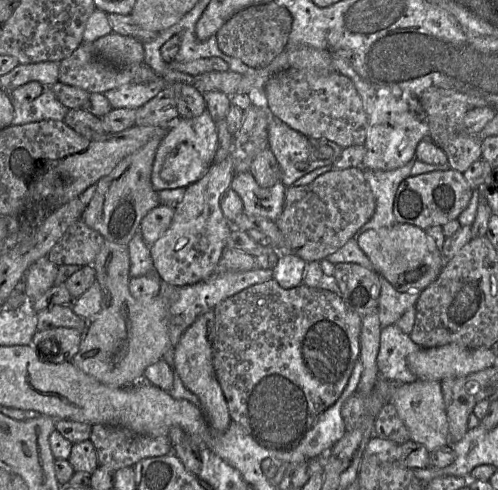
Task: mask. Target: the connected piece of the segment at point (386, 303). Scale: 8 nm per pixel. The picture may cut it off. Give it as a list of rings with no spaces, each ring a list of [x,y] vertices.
[[[382,275],[380,277],[380,297],[378,304],[379,322],[382,327],[395,324],[402,314],[415,305],[420,291],[410,289],[408,292],[397,291]]]

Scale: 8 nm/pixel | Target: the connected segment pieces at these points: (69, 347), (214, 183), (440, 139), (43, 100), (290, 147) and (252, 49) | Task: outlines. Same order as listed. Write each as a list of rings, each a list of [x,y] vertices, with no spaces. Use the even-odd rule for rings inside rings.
[[[67,327],[37,331],[32,340],[40,358],[50,363],[71,362],[80,349],[83,332]]]
[[[232,157],[211,163],[205,174],[185,189],[182,200],[174,205],[174,216],[165,233],[152,245],[150,253],[156,274],[163,282],[185,286],[209,279],[218,270],[222,251],[226,247],[232,224],[221,211],[220,199],[231,188]]]
[[[430,88],[418,98],[424,100],[423,110],[429,127],[428,137],[445,152],[450,168],[465,172],[472,163],[481,158],[482,152],[481,140],[461,131],[461,123],[471,109],[467,103],[467,95],[450,89]]]
[[[45,87],[40,96],[28,103],[19,103],[11,98],[14,108],[13,125],[23,125],[41,120],[63,120],[68,108],[54,95],[51,87]]]
[[[271,117],[268,125],[268,145],[274,154],[280,171],[281,181],[286,186],[293,186],[293,183],[311,172],[312,170],[332,165],[334,160],[342,153],[341,148],[335,142],[320,138],[318,145],[326,145],[333,149],[334,155],[331,159],[311,159],[311,152],[314,148],[310,138],[292,129],[282,121]],[[297,163],[307,163],[304,169],[298,169]]]
[[[276,1],[247,6],[232,15],[215,34],[219,49],[244,62],[251,69],[269,64],[278,54],[286,51],[292,27],[289,10]]]

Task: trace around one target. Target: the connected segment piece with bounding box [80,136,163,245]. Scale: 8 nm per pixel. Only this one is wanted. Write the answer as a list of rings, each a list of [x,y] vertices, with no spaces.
[[[155,136],[143,147],[123,158],[117,166],[96,183],[96,190],[86,205],[81,220],[106,240],[127,245],[140,228],[144,216],[160,205],[158,192],[151,182],[153,162],[163,137]]]

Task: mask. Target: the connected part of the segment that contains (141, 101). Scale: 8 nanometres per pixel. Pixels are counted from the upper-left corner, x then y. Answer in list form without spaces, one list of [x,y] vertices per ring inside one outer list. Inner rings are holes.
[[[160,77],[154,82],[142,84],[127,84],[103,93],[112,109],[138,109],[155,97],[168,84]]]

